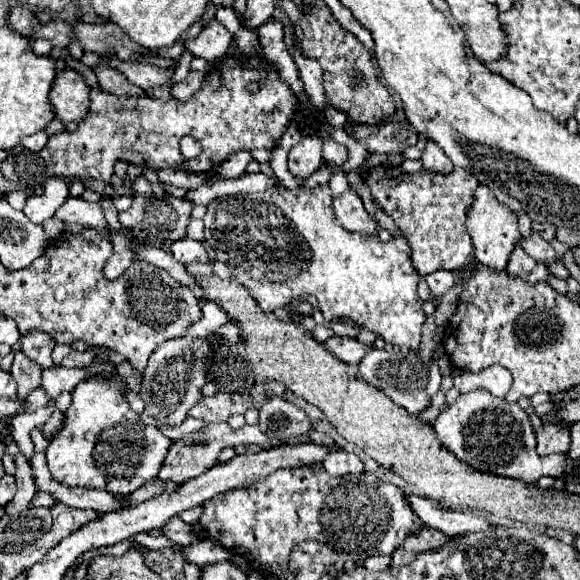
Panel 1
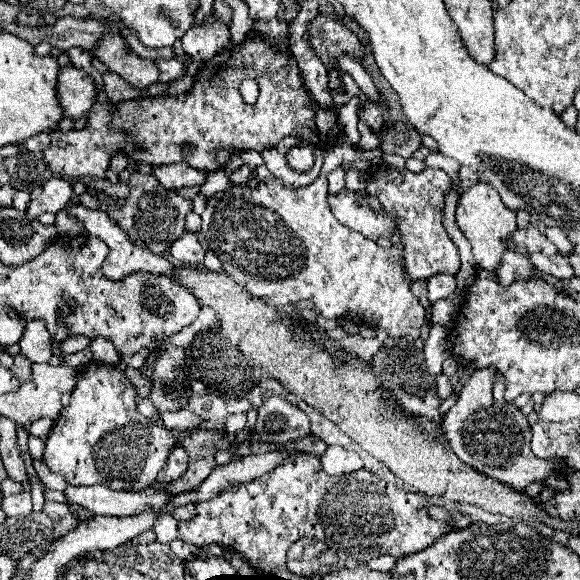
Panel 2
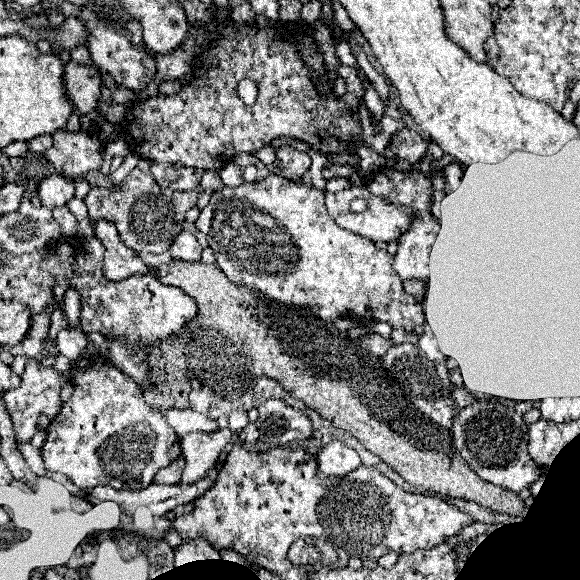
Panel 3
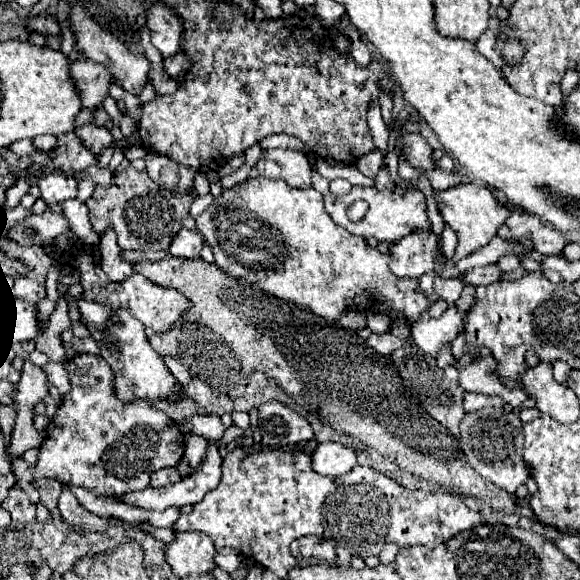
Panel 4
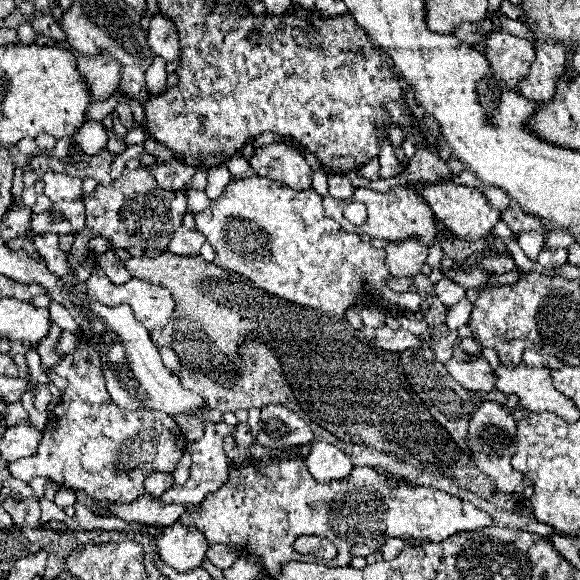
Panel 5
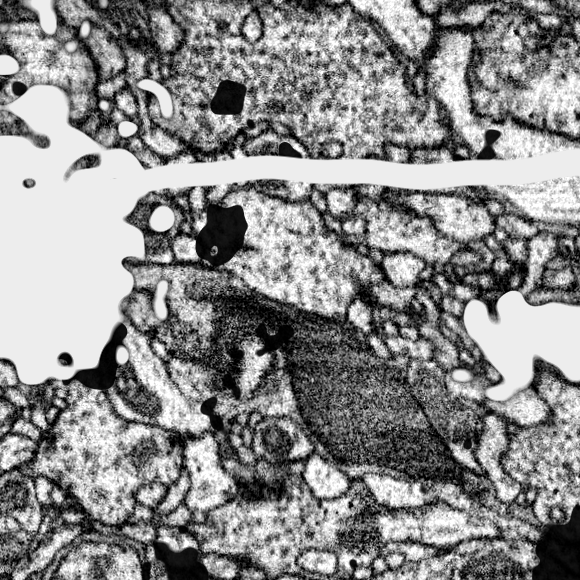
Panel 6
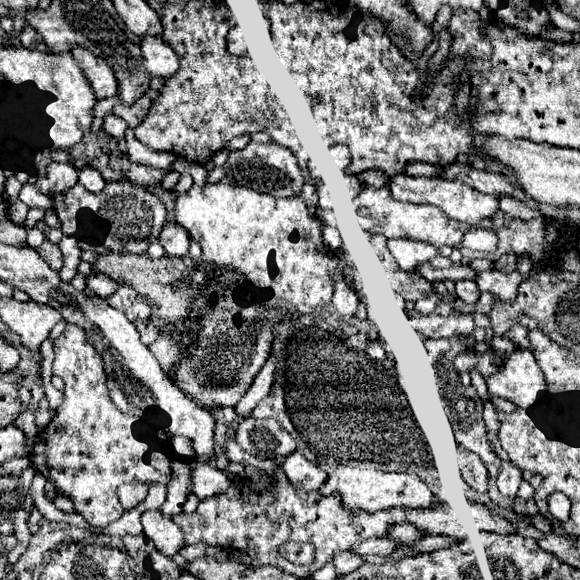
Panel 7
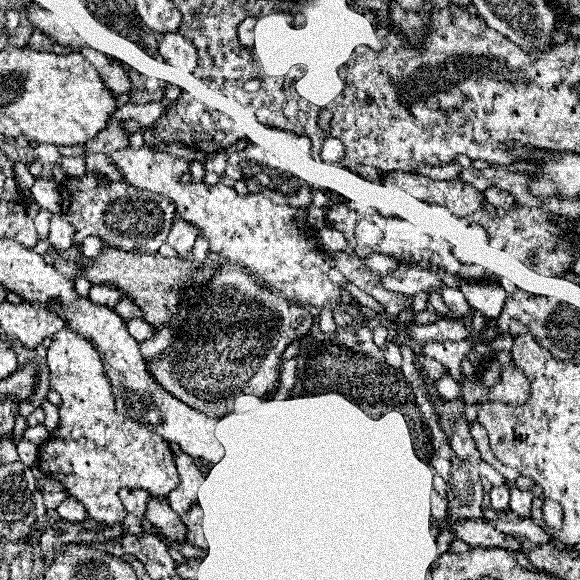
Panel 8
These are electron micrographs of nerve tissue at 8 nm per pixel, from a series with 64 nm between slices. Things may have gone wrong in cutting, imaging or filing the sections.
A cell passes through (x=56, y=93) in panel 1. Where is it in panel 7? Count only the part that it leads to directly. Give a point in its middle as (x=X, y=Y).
(x=103, y=84)

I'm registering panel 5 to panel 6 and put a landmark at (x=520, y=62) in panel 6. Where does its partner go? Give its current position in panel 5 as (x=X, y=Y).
(x=522, y=83)

